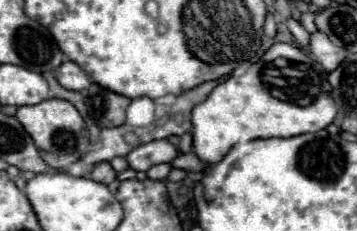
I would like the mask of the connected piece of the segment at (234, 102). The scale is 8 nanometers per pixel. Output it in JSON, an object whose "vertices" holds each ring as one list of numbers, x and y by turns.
{"vertices":[[274,44,266,50,262,56,262,62,256,62,244,76,230,76,222,84,218,84,210,96,200,102,192,110,192,136,194,136,194,154,206,162,206,164,216,164,220,162,228,150,238,144,238,142,250,142,256,138,290,138,306,132,318,132,326,128,338,108,336,102,332,100,330,94,330,84,326,80,326,72,318,62,314,62,310,56,306,56,298,46,294,44]]}

